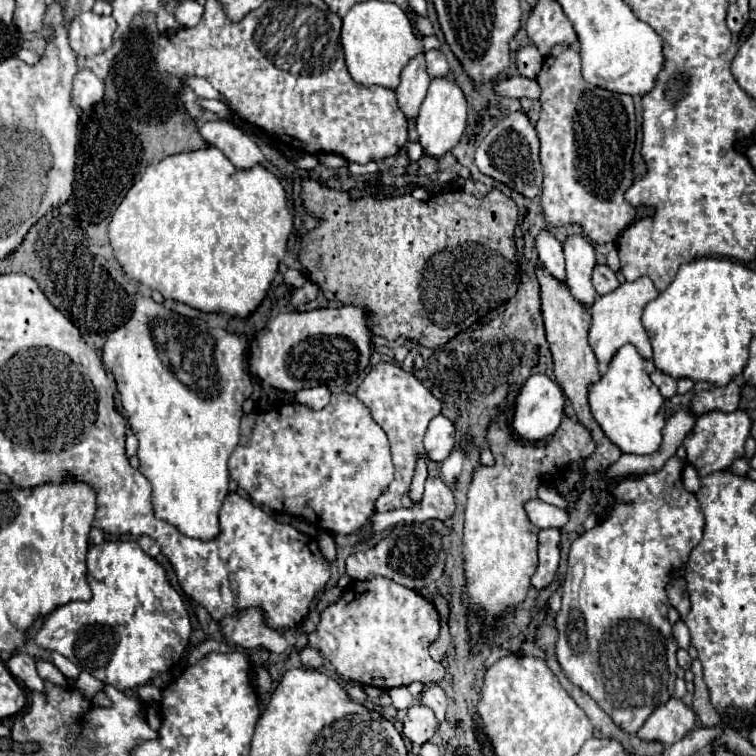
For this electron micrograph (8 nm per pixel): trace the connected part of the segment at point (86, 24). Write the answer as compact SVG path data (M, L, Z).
M81 12L69 24L69 44L81 58L91 58L107 52L115 38L117 22L113 16L99 16L93 12Z

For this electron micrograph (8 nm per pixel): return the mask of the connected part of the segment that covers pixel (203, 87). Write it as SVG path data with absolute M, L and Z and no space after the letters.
M185 76L185 78L181 78L181 82L185 84L185 86L189 86L197 96L203 96L203 98L217 98L217 100L223 100L221 98L221 94L205 80L205 78L189 78L189 76Z

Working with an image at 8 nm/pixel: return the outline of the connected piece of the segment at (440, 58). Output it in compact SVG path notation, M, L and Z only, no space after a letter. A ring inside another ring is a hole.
M441 50L425 52L425 60L427 60L429 76L447 76L449 74L449 64L447 64L445 54Z

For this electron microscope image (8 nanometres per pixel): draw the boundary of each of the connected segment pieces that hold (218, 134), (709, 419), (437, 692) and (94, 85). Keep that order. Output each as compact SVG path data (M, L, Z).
M209 120L199 126L199 134L217 146L237 168L251 168L265 160L259 146L231 120Z
M743 410L735 412L707 412L697 418L697 424L687 434L683 446L687 450L687 462L697 468L699 476L707 476L717 470L729 468L737 458L743 458L743 446L751 430L751 420Z
M431 684L431 686L427 686L427 690L423 692L423 698L421 698L421 704L429 706L429 708L435 712L435 716L437 716L439 722L445 720L447 696L445 696L445 692L443 692L443 688L441 688L439 684Z
M79 70L73 80L73 104L87 110L103 98L103 82L91 70Z

